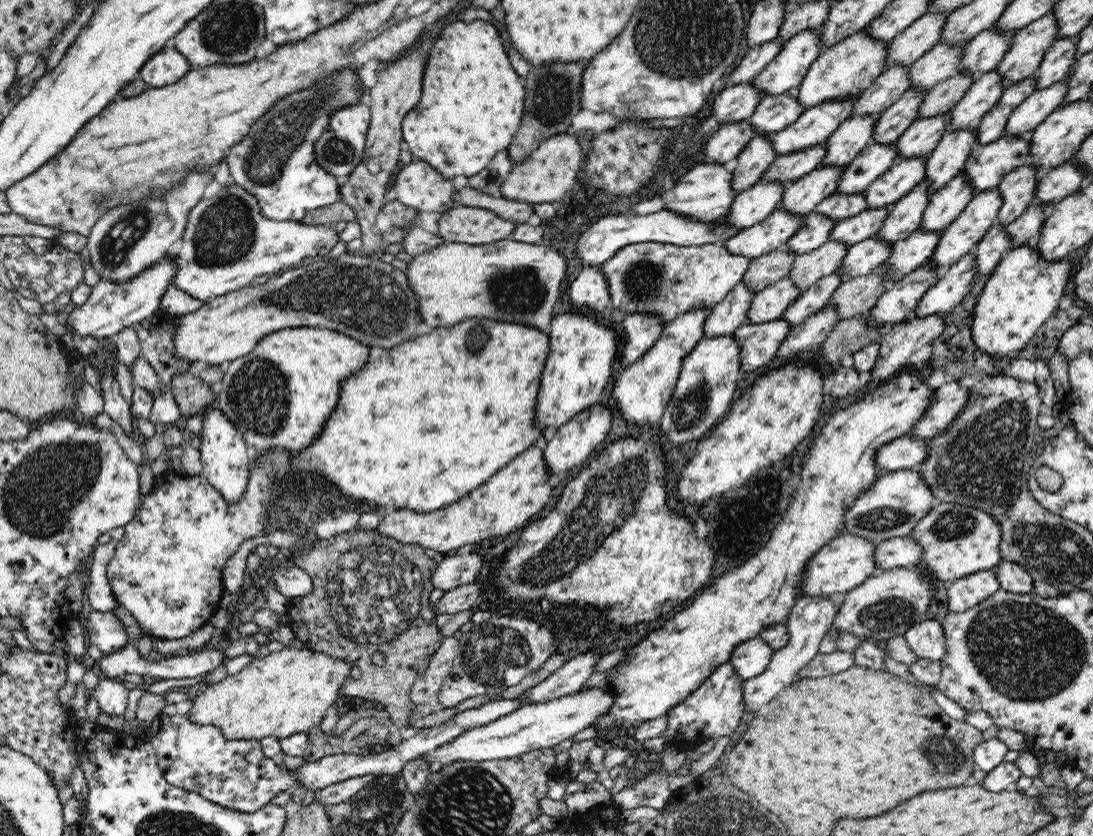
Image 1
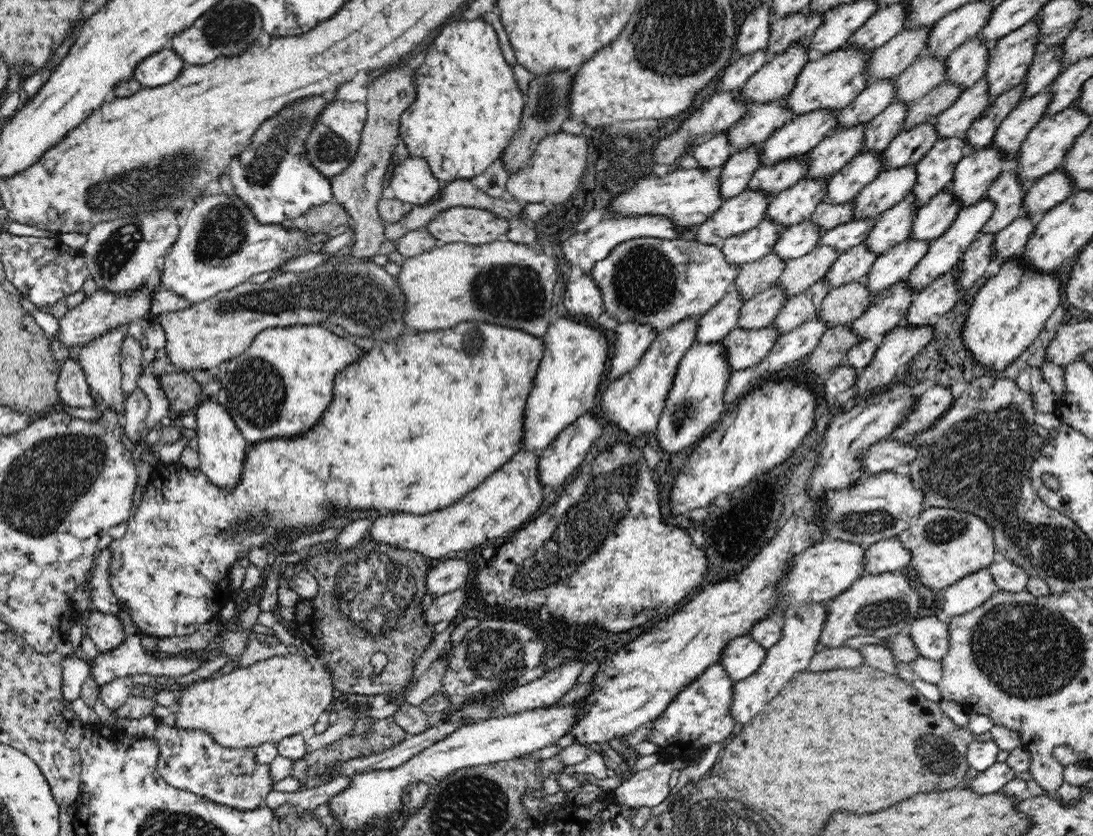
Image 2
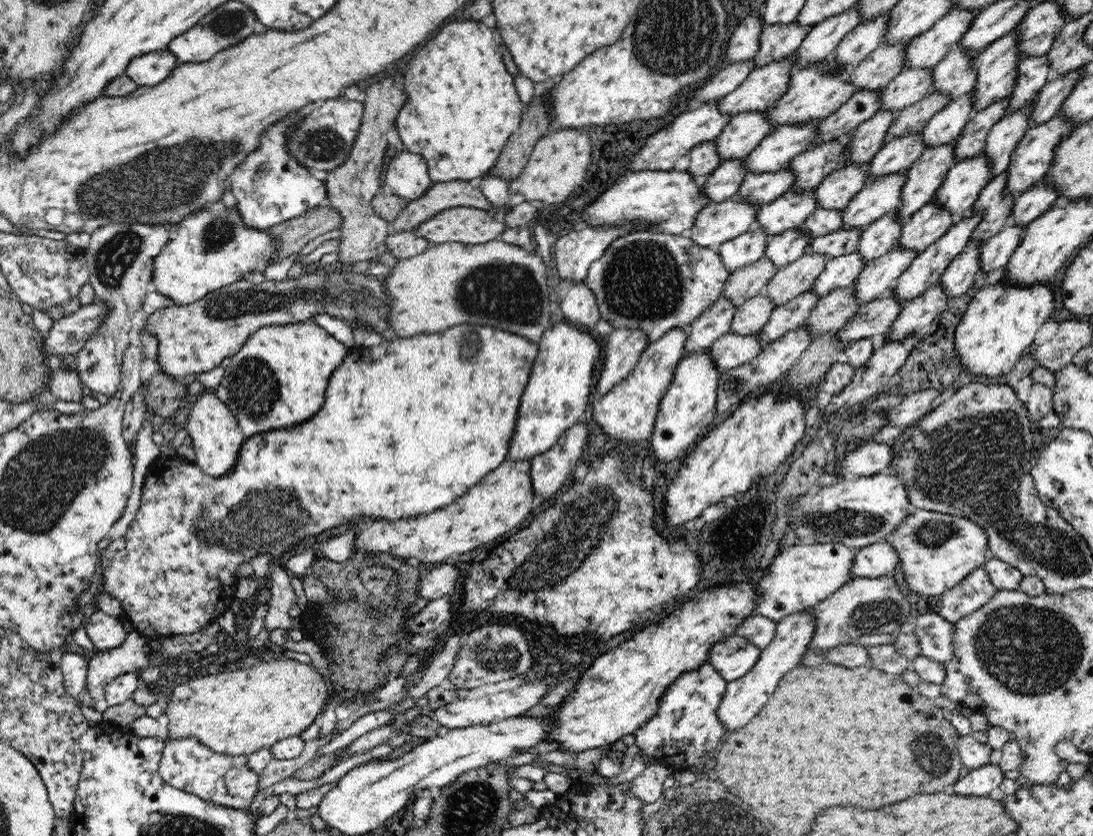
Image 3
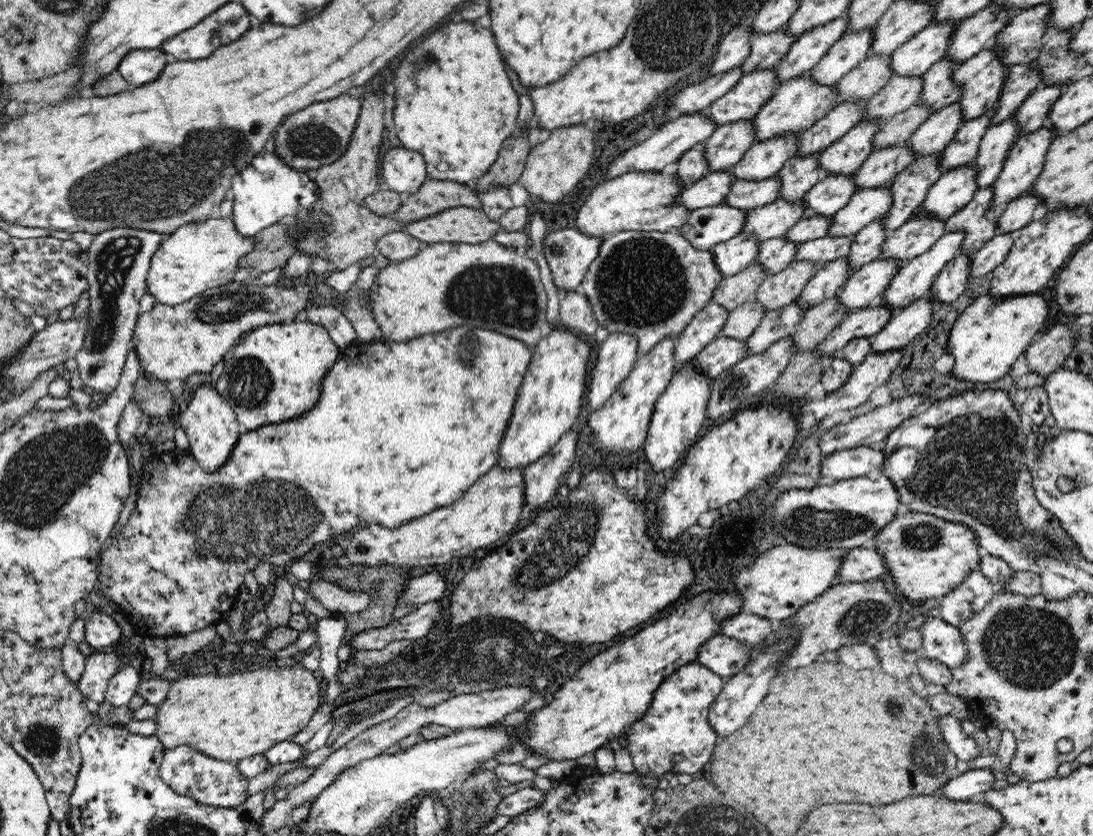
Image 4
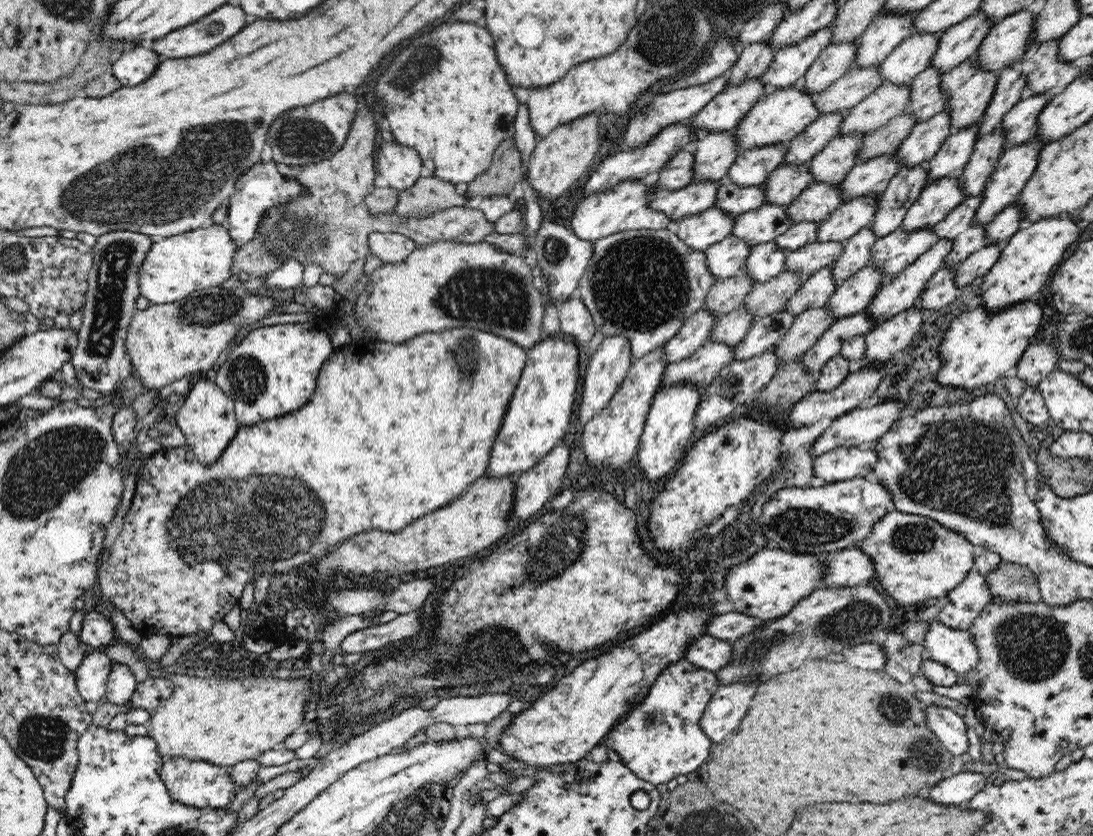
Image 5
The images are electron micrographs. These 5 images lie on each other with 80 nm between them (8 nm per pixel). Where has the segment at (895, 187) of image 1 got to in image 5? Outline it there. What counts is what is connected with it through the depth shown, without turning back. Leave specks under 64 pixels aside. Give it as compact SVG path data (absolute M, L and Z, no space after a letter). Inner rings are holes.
M877 196L852 198L840 204L836 210L832 210L826 220L818 223L816 241L842 243L859 230L870 227L874 220L874 212L878 208Z

